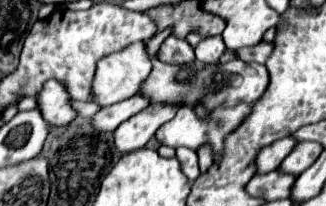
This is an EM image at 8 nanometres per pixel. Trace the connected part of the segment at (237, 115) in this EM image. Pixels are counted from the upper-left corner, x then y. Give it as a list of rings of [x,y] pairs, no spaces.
[[[240,103],[240,105],[234,105],[234,107],[216,107],[212,109],[212,113],[208,113],[204,119],[200,119],[192,107],[180,107],[176,117],[168,123],[164,123],[158,131],[156,131],[156,139],[160,145],[168,145],[168,147],[188,147],[188,149],[194,149],[198,151],[202,145],[210,145],[212,147],[212,155],[214,155],[214,161],[218,161],[222,157],[222,149],[224,149],[224,139],[248,117],[252,105],[248,103]]]

